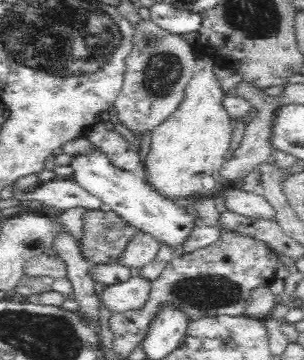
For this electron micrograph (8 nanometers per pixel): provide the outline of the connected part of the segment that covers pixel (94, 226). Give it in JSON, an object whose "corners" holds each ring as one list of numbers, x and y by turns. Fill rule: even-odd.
{"corners":[[86,210,80,218,82,238,77,241,80,257,91,265,116,262,128,241,138,232,116,212]]}

